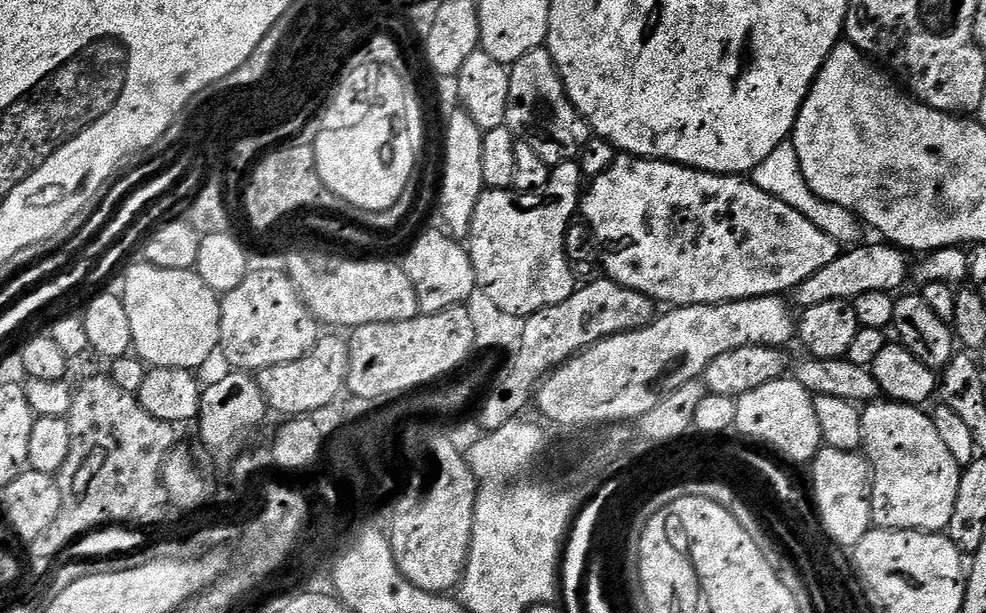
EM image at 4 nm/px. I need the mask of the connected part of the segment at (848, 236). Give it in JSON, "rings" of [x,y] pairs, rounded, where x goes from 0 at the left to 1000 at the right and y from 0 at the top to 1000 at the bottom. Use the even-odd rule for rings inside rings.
{"rings":[[[796,232],[781,245],[781,251],[777,251],[777,258],[773,258],[773,264],[769,264],[769,271],[763,276],[761,292],[765,303],[769,303],[769,310],[777,310],[777,316],[789,323],[789,330],[797,330],[797,336],[805,336],[805,343],[809,343],[813,356],[826,362],[830,375],[842,382],[842,388],[846,388],[852,400],[868,401],[873,396],[872,354],[846,330],[838,330],[833,320],[826,316],[826,310],[822,310],[813,284],[813,271],[809,264],[809,245],[802,232]]]}

